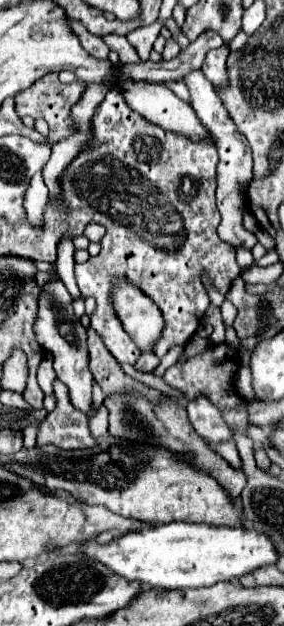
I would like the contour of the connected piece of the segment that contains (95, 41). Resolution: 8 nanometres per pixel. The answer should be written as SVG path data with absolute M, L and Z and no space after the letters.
M69 19L69 27L71 27L71 31L79 37L83 49L85 49L89 55L93 55L95 59L107 59L109 47L103 43L101 37L89 33L81 23L77 23L77 21L73 21L73 19Z

